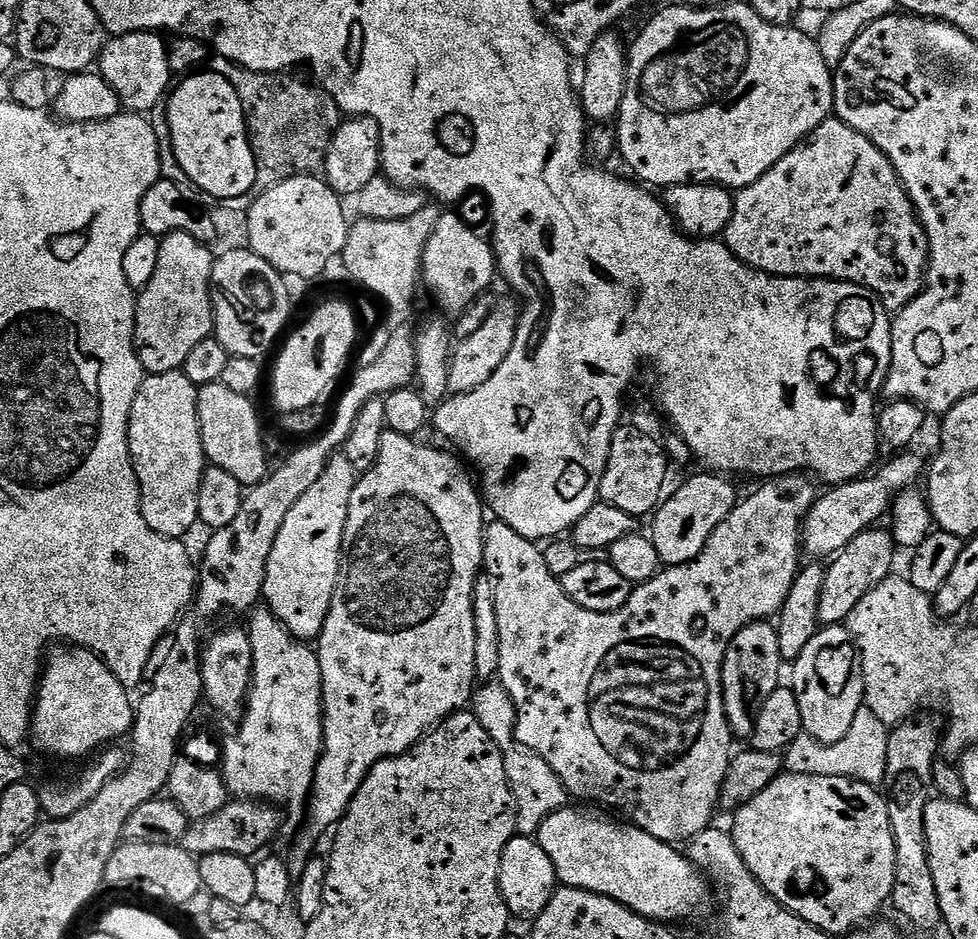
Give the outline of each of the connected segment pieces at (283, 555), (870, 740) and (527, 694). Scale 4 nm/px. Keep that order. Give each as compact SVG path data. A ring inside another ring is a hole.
M343 454L333 455L332 461L322 470L322 478L294 502L294 510L286 514L286 522L282 522L282 530L278 530L278 538L274 538L274 550L270 550L270 562L266 562L266 578L264 579L263 603L290 630L294 638L312 642L319 637L324 628L326 614L330 610L330 602L334 598L336 583L340 577L340 554L346 518L350 514L350 498L354 494L354 486L358 473Z
M865 706L858 710L858 714L854 714L854 722L842 742L823 744L810 738L808 732L801 732L782 753L783 771L811 776L845 776L851 780L860 780L864 784L883 785L889 731L889 725L883 724L878 714Z
M804 474L791 476L773 476L765 479L757 492L741 499L734 510L710 534L702 554L685 564L665 567L653 580L633 587L626 606L613 612L595 612L582 610L578 602L570 602L566 598L566 590L562 590L559 579L550 574L546 567L543 551L533 541L522 538L518 530L510 530L510 526L492 522L484 530L484 568L486 576L492 581L495 613L498 620L499 659L498 682L510 694L516 707L516 740L521 749L531 755L540 756L558 774L562 786L568 791L569 797L587 802L592 806L603 806L613 813L619 814L627 823L646 830L654 838L673 846L691 842L698 834L702 834L713 823L712 815L718 812L720 791L726 778L728 761L734 755L734 737L732 727L724 713L724 685L721 684L724 669L724 655L732 639L748 624L768 622L779 617L781 610L788 603L788 595L794 586L796 573L802 567L802 529L804 520L811 510L818 495L818 489L811 484L813 481ZM610 676L622 678L622 684L610 684Z

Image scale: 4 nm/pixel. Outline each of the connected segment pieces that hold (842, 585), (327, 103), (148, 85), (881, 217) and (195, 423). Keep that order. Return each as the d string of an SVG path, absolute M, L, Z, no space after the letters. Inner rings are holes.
M873 526L867 532L858 534L854 542L847 544L842 551L831 557L824 573L822 590L818 598L818 618L821 625L840 626L848 619L854 606L866 598L872 588L877 588L882 581L893 575L892 563L896 560L898 545L891 533L883 527Z
M235 66L227 69L226 75L232 81L238 98L242 98L242 110L248 123L248 135L252 141L252 153L256 159L257 193L270 190L295 176L310 176L324 167L332 139L342 123L340 107L330 93L315 83L295 80L295 75L278 72L251 72Z
M127 32L124 36L112 36L100 51L98 72L114 90L121 105L132 114L152 114L159 104L161 107L174 80L165 37L154 32Z
M835 118L824 120L799 148L786 154L758 182L735 193L734 214L722 239L739 260L752 268L772 276L845 280L870 289L892 314L905 308L924 289L928 270L928 239L900 175L874 142Z
M183 370L145 375L130 410L128 449L138 478L146 526L163 536L187 537L187 532L197 527L200 519L198 494L206 457L200 437L198 389Z

